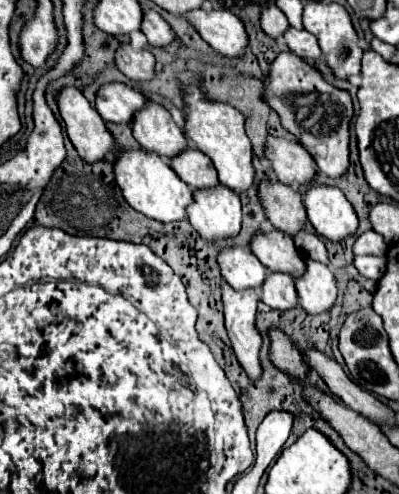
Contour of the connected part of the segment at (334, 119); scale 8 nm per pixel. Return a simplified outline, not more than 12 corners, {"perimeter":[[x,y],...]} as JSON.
{"perimeter":[[280,52],[262,98],[326,176],[348,170],[352,98]]}

